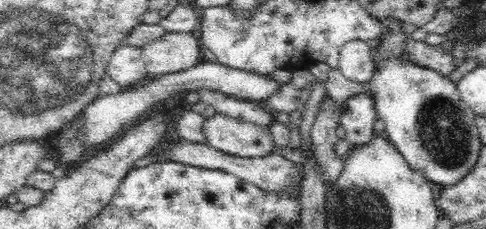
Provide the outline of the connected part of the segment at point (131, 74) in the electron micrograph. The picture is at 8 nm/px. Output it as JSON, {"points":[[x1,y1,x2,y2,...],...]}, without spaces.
{"points":[[120,45,107,62,106,74,118,83,122,89,137,86,138,81,144,81,148,74,141,57,141,48]]}

